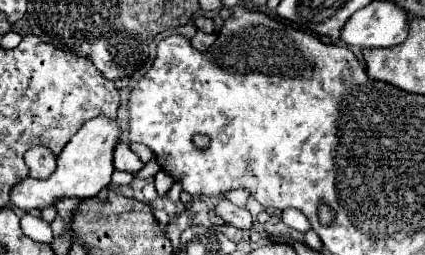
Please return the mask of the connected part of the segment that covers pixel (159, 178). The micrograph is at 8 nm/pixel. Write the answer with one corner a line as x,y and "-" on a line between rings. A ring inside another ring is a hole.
160,170
154,176
154,184
160,197
165,196
165,193
167,193
174,182
174,179
167,175
167,173
165,173
163,170

